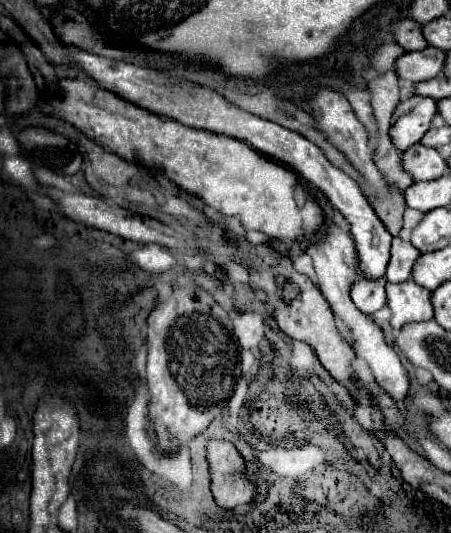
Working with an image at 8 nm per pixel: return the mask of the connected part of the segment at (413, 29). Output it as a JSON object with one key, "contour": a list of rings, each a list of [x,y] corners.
{"contour":[[[399,19],[391,25],[391,35],[395,37],[397,45],[403,47],[403,51],[419,51],[427,47],[427,41],[423,41],[421,25],[411,19]]]}

